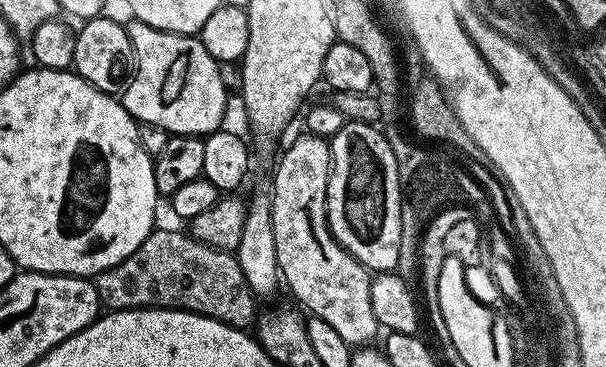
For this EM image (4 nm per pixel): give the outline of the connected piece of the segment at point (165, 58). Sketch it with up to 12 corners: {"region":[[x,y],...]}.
{"region":[[127,29],[119,98],[171,136],[222,129],[225,78],[200,37]]}

